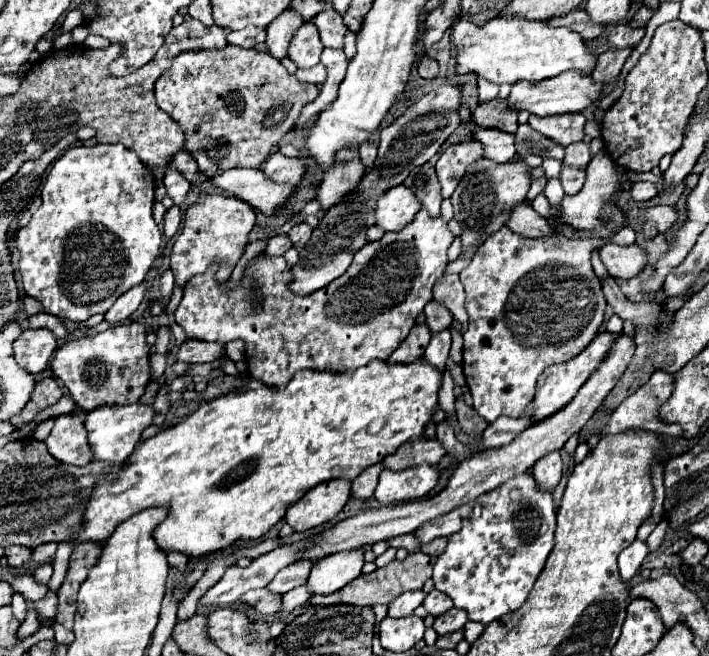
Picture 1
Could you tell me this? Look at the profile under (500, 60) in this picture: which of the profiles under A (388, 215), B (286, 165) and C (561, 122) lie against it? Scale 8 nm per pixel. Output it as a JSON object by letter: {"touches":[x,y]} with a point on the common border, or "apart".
{"A":"apart","B":"apart","C":"apart"}

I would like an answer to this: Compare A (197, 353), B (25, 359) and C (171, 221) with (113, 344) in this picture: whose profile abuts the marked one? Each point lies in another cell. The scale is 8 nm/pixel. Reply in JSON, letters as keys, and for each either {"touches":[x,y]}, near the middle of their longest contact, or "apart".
{"A":"apart","B":{"touches":[53,354]},"C":"apart"}

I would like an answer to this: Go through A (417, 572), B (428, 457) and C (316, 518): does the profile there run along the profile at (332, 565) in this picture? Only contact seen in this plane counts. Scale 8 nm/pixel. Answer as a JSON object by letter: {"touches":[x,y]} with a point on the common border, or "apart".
{"A":{"touches":[339,589]},"B":"apart","C":"apart"}

